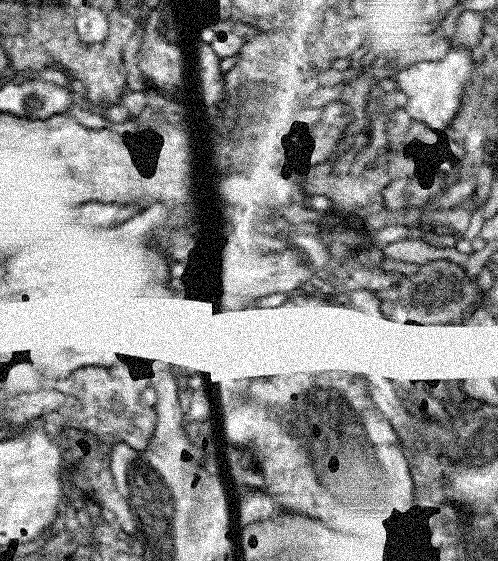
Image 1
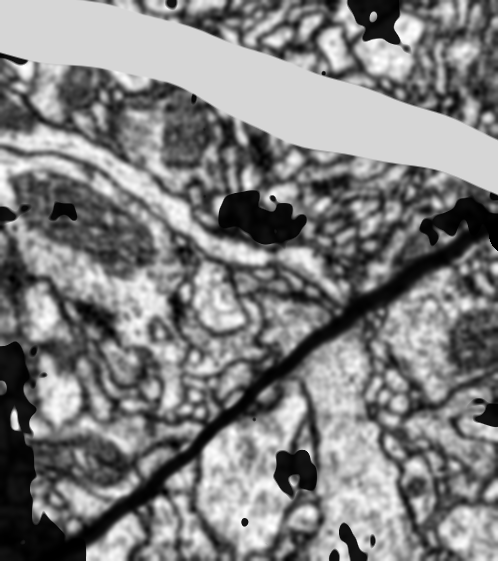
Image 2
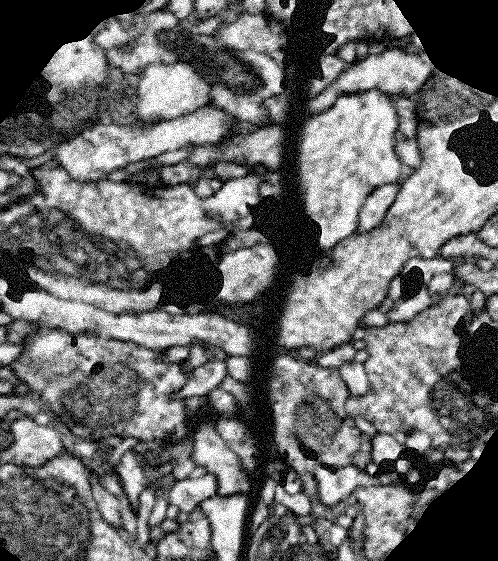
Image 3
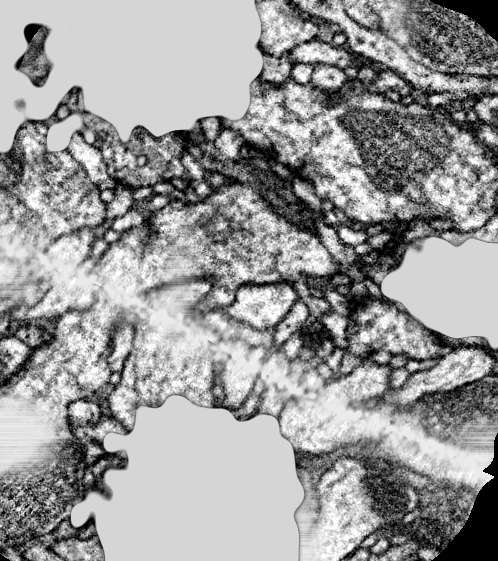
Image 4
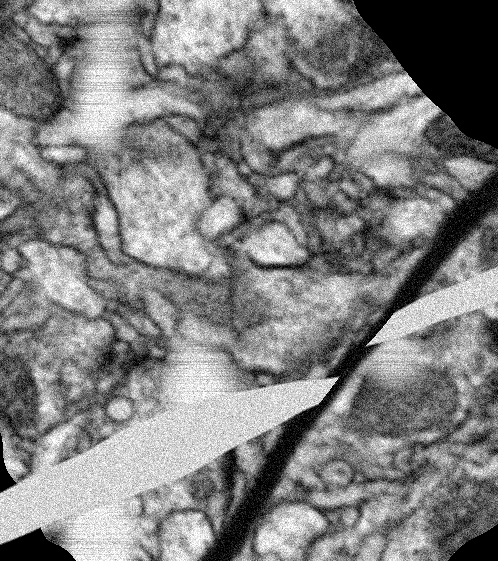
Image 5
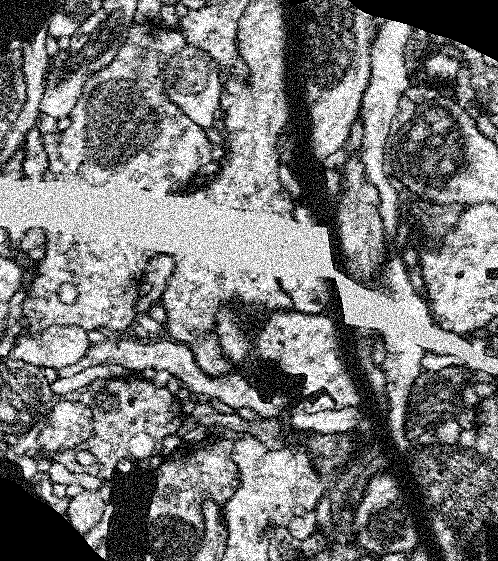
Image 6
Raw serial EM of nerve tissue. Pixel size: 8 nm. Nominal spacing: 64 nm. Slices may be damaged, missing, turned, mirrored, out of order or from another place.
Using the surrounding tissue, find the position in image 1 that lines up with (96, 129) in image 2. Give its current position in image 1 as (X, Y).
(439, 433)

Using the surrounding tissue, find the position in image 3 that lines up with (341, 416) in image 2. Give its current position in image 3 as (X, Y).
(391, 243)

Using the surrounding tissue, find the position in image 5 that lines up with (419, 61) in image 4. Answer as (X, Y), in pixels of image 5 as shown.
(436, 489)

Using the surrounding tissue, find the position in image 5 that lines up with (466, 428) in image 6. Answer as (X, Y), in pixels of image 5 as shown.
(64, 55)

